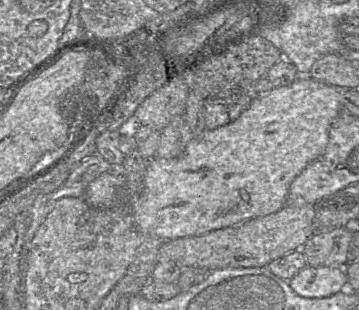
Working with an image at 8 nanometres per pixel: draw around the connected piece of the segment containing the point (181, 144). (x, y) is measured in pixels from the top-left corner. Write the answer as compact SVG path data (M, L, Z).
M184 112L183 115L176 116L161 131L156 158L173 159L179 157L192 139L193 134Z

